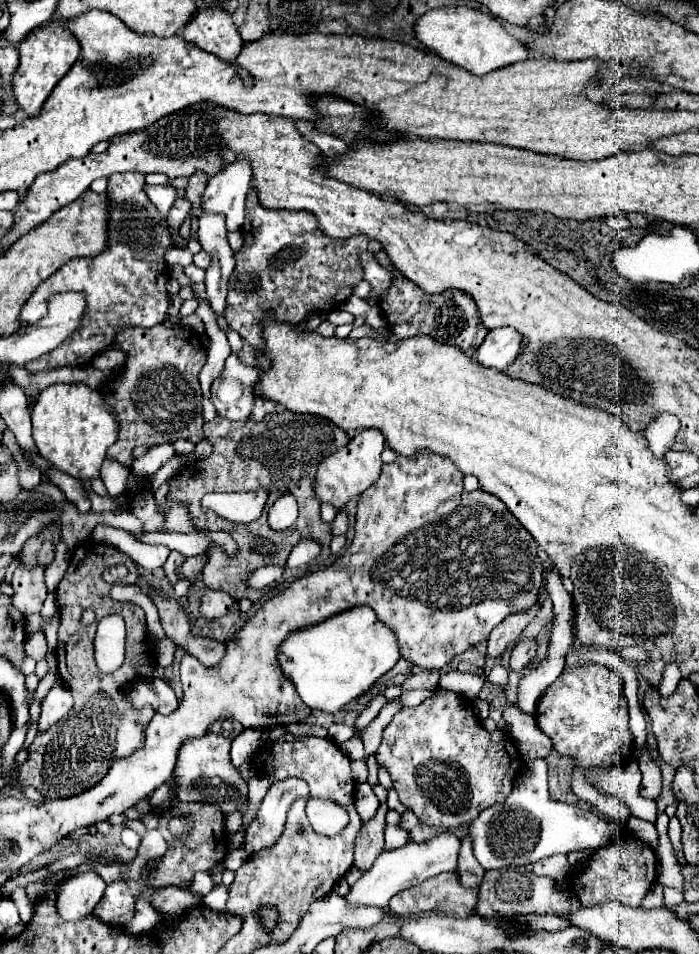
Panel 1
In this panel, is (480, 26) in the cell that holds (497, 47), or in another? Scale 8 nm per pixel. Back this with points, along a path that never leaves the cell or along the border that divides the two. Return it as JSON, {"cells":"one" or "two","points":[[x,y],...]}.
{"cells":"one","points":[[491,37]]}

